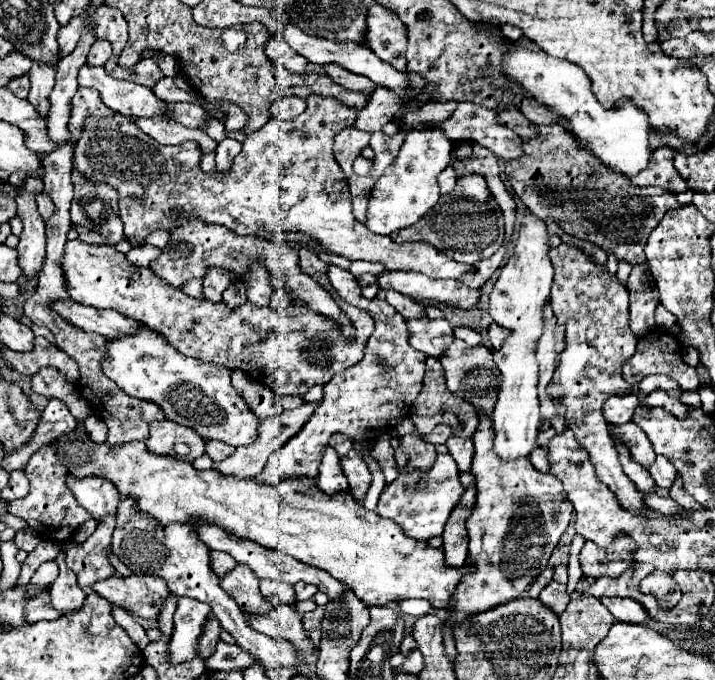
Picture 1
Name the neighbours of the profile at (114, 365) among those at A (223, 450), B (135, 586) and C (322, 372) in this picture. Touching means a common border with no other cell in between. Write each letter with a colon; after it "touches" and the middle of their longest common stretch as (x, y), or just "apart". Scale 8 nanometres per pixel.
A: touches (222, 442)
B: apart
C: touches (183, 352)

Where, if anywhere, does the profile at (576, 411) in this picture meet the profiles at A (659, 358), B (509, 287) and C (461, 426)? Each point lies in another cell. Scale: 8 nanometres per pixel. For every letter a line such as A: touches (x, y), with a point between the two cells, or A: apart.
A: touches (622, 367)
B: touches (553, 273)
C: apart

